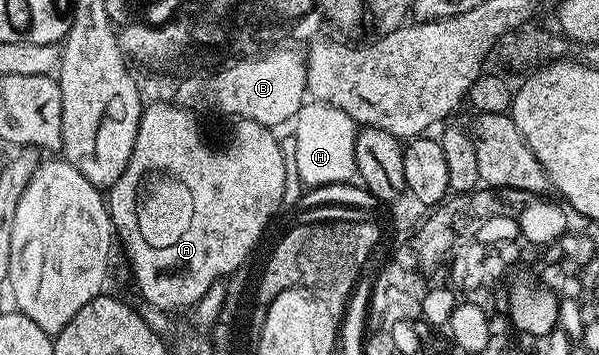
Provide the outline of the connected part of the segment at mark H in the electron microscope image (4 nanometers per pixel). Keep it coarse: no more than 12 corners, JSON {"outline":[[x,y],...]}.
{"outline":[[306,102],[292,128],[291,168],[325,190],[357,176],[359,125]]}

